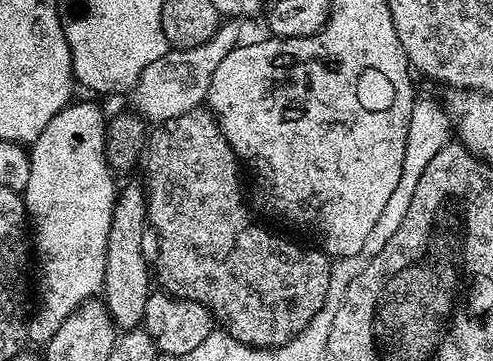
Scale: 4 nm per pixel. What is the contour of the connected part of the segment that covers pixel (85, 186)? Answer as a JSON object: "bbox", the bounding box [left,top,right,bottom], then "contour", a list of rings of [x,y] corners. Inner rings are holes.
{"bbox":[22,103,117,345],"contour":[[[71,103],[52,117],[29,148],[28,184],[22,191],[32,234],[32,247],[38,259],[38,299],[40,305],[27,320],[26,336],[31,343],[45,345],[56,335],[68,315],[87,300],[97,296],[104,287],[107,241],[111,229],[117,192],[110,182],[111,172],[105,164],[105,134],[96,122],[86,118],[86,109]]]}

